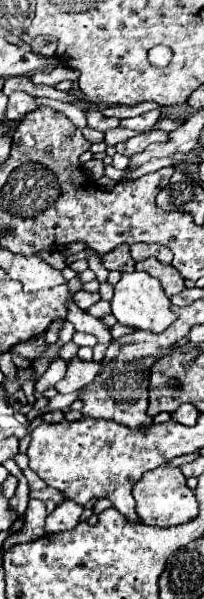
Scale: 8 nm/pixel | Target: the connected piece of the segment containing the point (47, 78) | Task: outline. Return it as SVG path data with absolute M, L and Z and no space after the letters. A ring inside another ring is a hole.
M63 65L55 67L55 69L45 69L45 71L39 71L39 73L33 73L31 75L31 81L33 83L41 83L41 85L57 85L59 81L63 79L71 79L71 81L77 81L79 73L75 73L73 69L67 69Z

